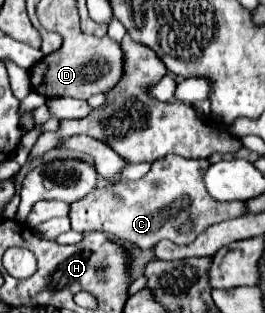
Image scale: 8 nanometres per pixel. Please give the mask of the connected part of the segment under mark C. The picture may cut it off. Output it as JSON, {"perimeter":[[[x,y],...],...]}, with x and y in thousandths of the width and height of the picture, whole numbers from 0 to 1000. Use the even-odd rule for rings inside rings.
{"perimeter":[[[683,498],[600,505],[532,575],[389,607],[358,601],[321,633],[275,645],[260,677],[268,728],[306,748],[374,735],[532,799],[577,792],[615,760],[668,780],[728,773],[781,722],[925,684],[917,645],[819,645],[774,613],[766,550],[781,530],[789,511],[706,511]],[[713,703],[721,741],[683,741],[675,728]]]}

